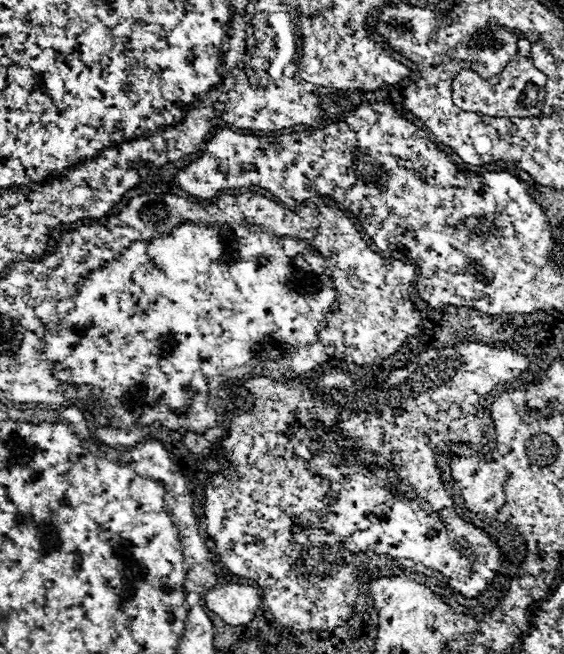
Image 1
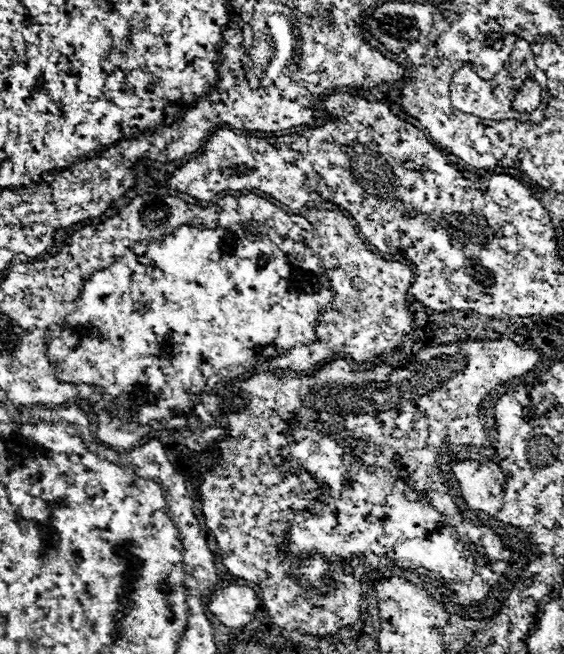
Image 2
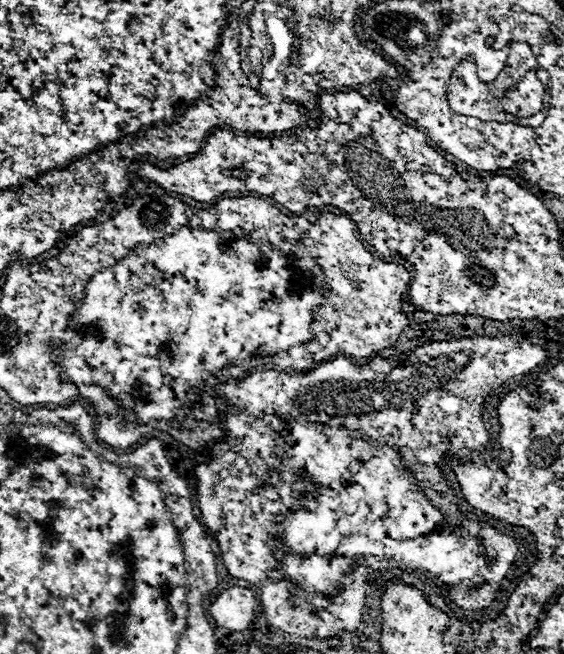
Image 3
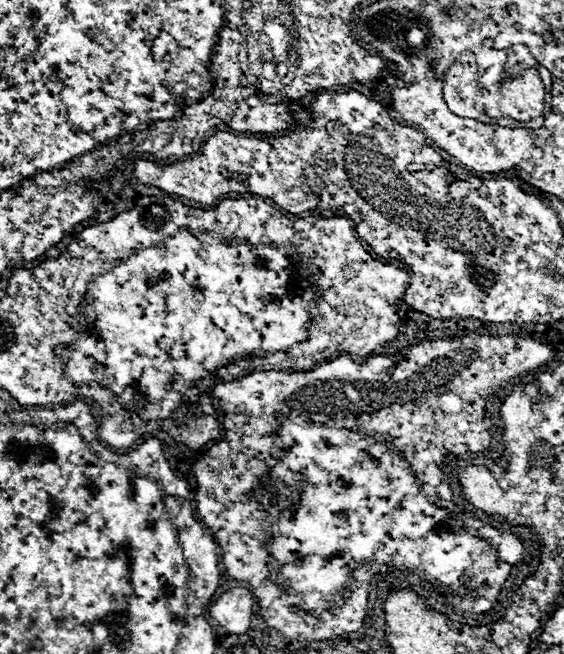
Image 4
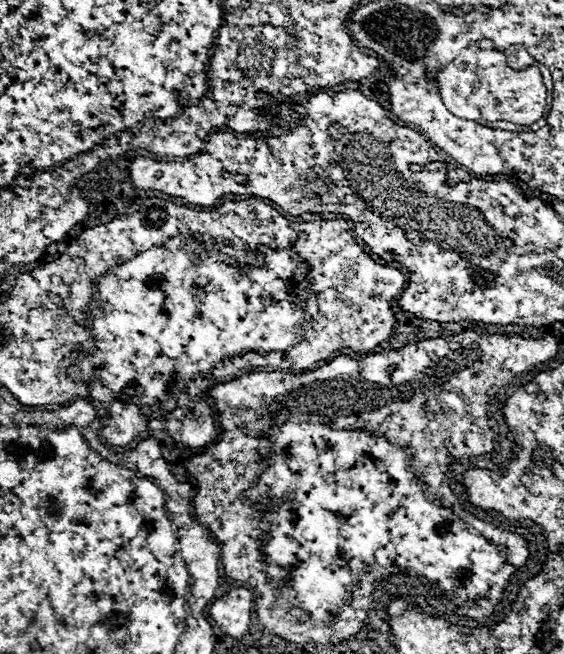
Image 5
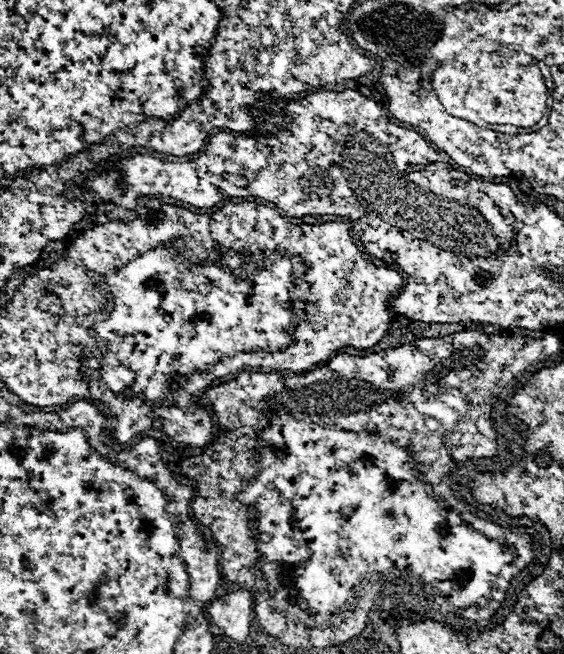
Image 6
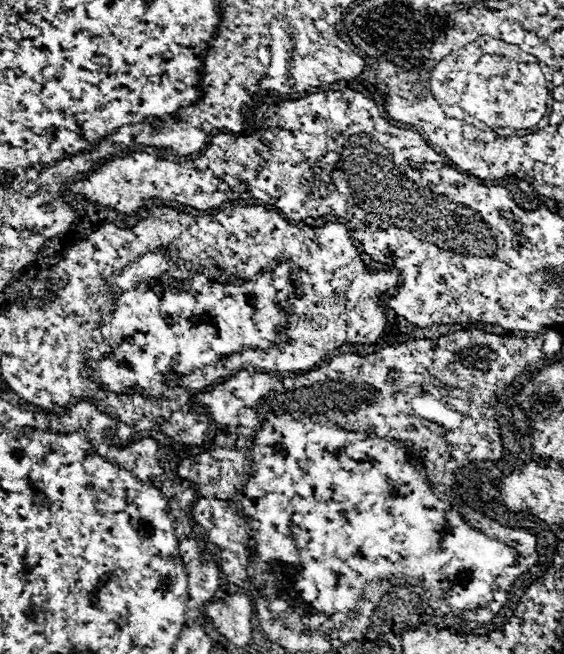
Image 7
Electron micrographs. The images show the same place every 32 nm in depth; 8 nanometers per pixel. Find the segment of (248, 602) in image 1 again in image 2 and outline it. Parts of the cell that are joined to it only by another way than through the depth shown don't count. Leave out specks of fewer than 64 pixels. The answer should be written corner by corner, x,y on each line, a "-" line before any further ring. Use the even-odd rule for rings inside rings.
230,584
208,594
208,610
230,628
244,628
254,618
258,606
260,600
250,586

